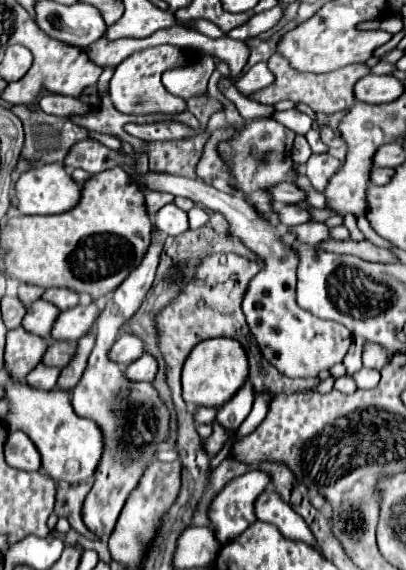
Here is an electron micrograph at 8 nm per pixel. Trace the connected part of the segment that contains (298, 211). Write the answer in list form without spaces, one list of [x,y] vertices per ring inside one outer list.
[[[288,205],[288,207],[282,207],[278,211],[280,211],[280,221],[284,225],[288,225],[288,227],[302,225],[302,223],[306,223],[306,221],[312,219],[312,215],[304,207],[298,207],[298,205]]]

